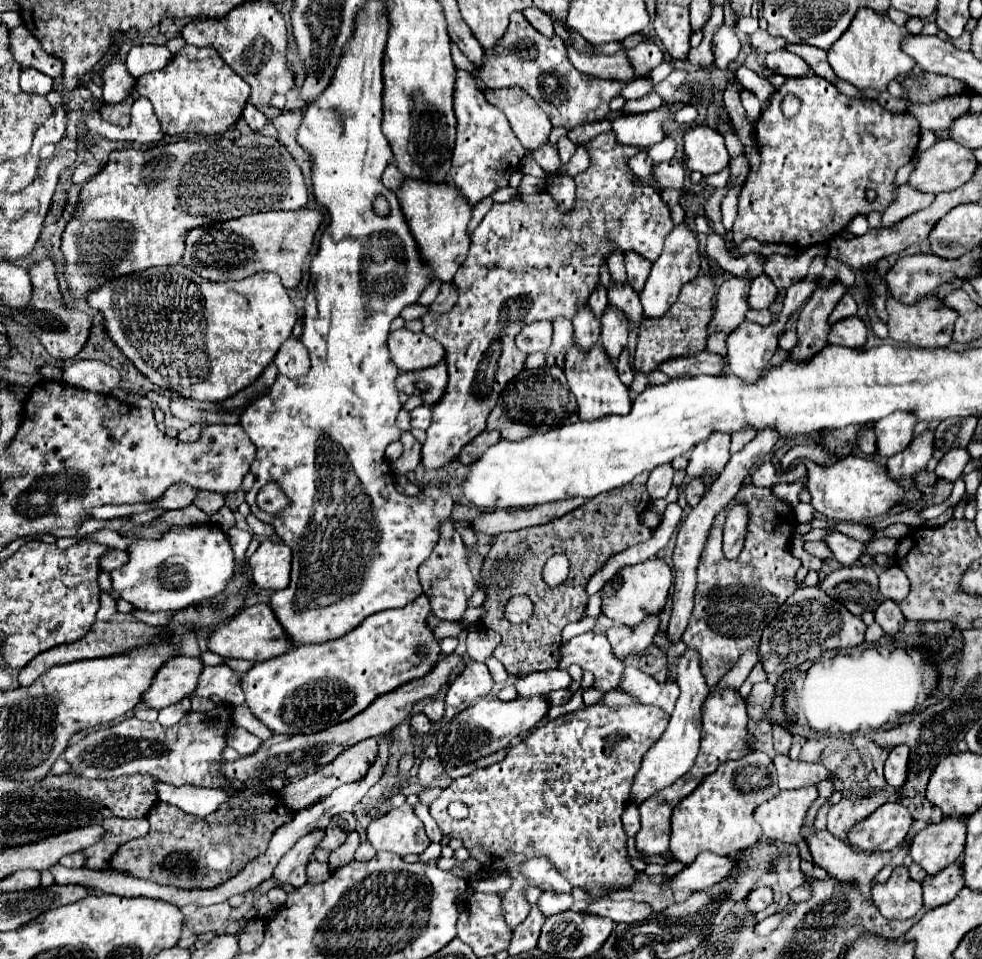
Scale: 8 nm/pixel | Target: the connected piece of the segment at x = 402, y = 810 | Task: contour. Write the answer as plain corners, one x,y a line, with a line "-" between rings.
407,803
391,809
379,819
373,819
367,827
367,841
377,851
391,851
399,857
405,857
409,853
421,855
431,843
425,835
423,823

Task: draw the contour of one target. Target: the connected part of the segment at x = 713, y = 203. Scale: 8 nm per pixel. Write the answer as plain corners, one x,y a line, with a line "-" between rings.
717,189
705,203
705,215
711,219
711,225
713,225
713,231
717,231
719,235
725,235
725,229
721,225
721,211
719,211
719,205
721,205
721,199
725,197
725,189

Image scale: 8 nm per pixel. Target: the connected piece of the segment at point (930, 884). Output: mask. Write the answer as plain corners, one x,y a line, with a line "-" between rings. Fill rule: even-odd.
953,863
937,875
927,875
923,881
923,905
927,909
935,909
943,903
953,901
957,893
965,887
963,881
963,865

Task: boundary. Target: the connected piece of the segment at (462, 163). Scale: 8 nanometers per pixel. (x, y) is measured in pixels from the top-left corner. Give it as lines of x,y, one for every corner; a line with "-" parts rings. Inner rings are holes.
457,69
453,109
457,117
457,141
453,149
449,179
461,189
469,205
477,205
495,189
509,185
511,173
521,169
521,159
527,155
527,151
509,127
507,117
485,99
475,81
475,75
465,69

